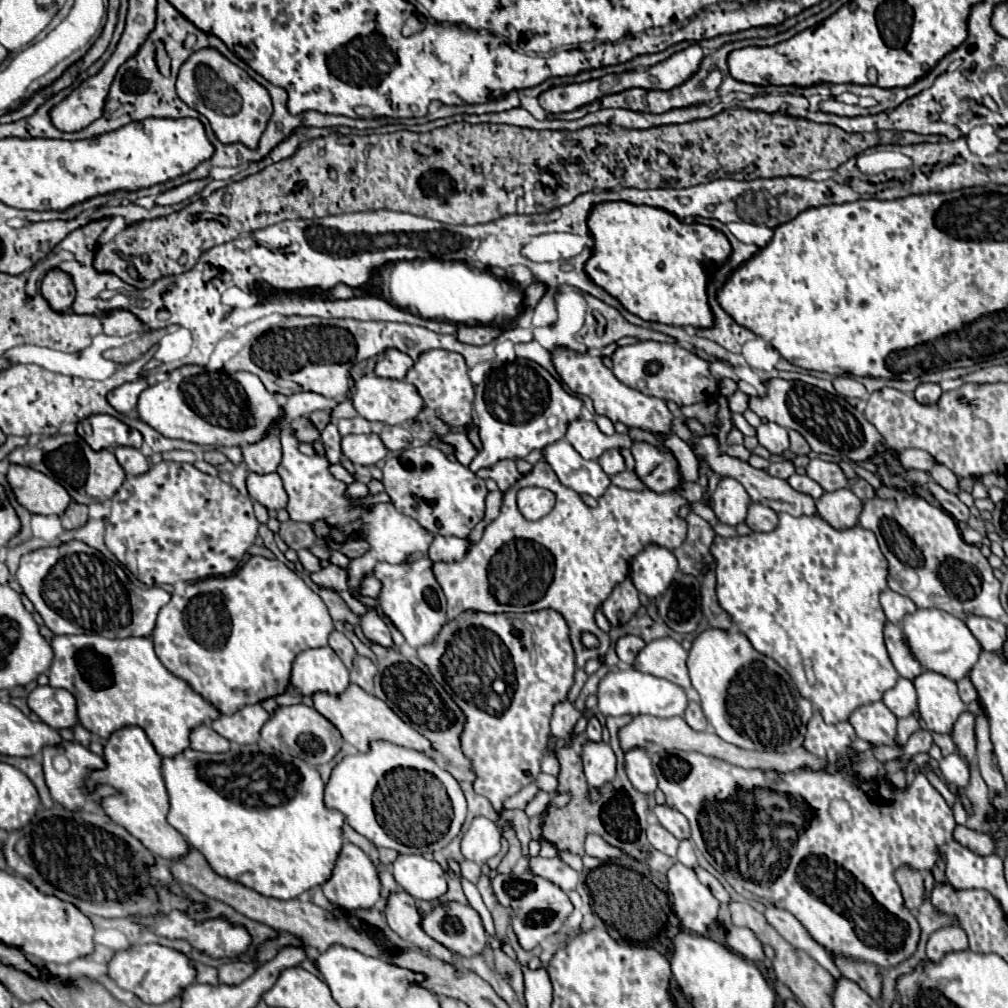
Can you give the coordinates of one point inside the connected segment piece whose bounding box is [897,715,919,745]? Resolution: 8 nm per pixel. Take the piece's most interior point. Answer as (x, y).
(906, 726)

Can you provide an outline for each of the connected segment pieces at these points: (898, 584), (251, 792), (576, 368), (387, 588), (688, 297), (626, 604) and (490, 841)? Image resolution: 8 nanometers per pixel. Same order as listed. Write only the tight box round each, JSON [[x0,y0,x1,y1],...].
[[859,495,1005,619],[161,743,343,899],[551,347,671,433],[373,555,447,647],[585,201,729,327],[601,579,639,627],[461,817,501,865]]

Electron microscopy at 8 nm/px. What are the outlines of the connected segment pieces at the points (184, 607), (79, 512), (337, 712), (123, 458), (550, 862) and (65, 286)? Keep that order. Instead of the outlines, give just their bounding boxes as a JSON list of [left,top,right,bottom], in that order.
[[151,555,333,715],[61,501,87,529],[311,683,433,755],[115,447,149,475],[529,855,579,893],[41,269,75,311]]

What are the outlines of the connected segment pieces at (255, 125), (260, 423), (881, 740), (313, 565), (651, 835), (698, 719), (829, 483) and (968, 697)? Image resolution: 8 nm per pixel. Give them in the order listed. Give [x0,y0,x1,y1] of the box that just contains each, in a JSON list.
[[177,47,273,147],[137,365,281,447],[849,701,897,747],[299,549,321,571],[647,821,679,857],[685,701,709,731],[807,459,849,491],[957,679,977,703]]

